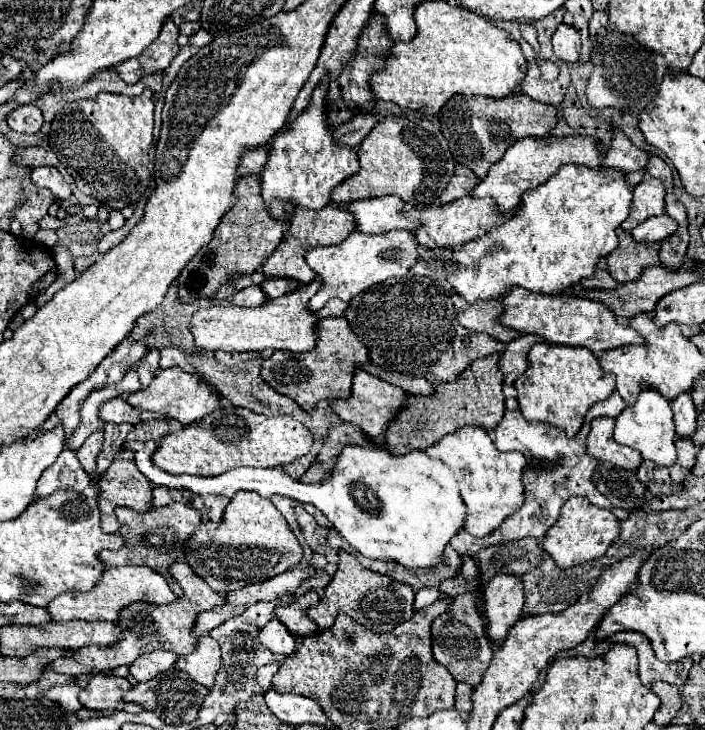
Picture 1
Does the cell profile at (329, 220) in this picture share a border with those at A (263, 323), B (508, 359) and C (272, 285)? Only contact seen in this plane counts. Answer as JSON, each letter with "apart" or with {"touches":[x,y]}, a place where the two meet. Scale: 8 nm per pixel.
{"A":{"touches":[309,282]},"B":"apart","C":{"touches":[285,277]}}

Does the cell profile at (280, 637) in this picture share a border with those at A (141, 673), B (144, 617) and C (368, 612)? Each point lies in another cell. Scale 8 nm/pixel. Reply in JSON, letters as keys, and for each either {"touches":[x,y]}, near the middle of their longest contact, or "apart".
{"A":"apart","B":"apart","C":"apart"}

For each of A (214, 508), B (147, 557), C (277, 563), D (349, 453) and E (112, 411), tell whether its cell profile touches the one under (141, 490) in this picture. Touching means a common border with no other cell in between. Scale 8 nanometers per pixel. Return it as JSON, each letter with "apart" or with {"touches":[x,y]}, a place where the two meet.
{"A":"apart","B":{"touches":[130,508]},"C":"apart","D":{"touches":[136,465]},"E":"apart"}

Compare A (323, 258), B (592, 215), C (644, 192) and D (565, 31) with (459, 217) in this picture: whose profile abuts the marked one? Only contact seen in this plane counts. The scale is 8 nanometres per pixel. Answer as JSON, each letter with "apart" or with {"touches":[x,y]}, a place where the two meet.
{"A":{"touches":[416,239]},"B":{"touches":[482,235]},"C":"apart","D":"apart"}

